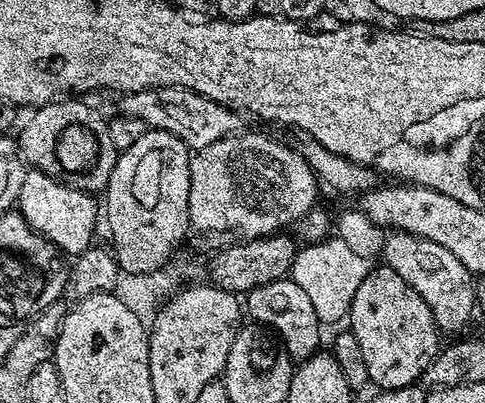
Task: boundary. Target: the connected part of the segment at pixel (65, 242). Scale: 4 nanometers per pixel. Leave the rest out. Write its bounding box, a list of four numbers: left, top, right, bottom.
[17,168,101,256]

